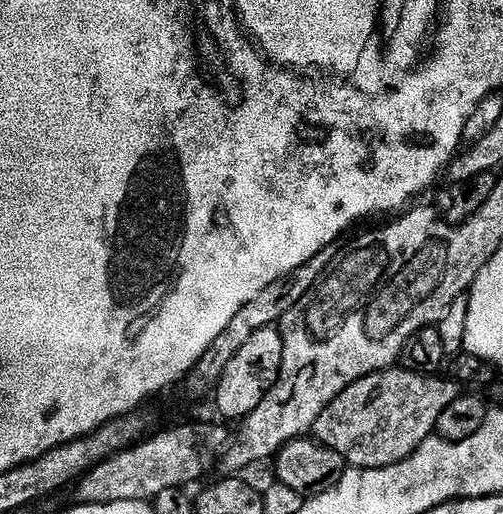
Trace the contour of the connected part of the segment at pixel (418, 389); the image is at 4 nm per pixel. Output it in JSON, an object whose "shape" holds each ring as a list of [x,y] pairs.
{"shape":[[[410,368],[378,370],[376,374],[365,376],[349,384],[349,388],[345,388],[345,392],[337,395],[325,408],[325,412],[321,412],[313,427],[314,437],[343,455],[355,468],[372,470],[405,460],[421,443],[436,433],[441,412],[445,412],[445,408],[449,408],[449,404],[453,404],[453,400],[457,400],[461,393],[460,383],[454,377],[435,377],[439,376]]]}

